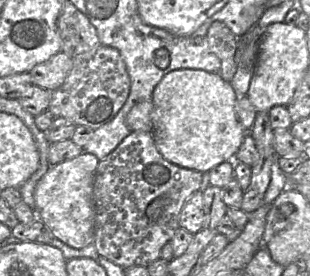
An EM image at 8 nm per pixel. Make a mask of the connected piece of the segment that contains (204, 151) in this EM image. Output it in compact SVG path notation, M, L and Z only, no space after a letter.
M181 68L167 73L152 92L153 137L161 155L180 167L209 172L220 163L235 157L249 130L244 129L237 113L237 94L231 82L225 81L218 73L202 69Z

